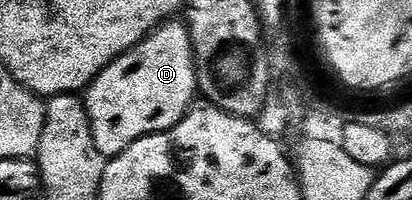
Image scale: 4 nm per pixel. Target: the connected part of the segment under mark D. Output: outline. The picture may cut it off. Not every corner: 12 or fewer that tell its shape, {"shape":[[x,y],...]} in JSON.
{"shape":[[170,19],[89,84],[106,159],[181,122],[198,96]]}

